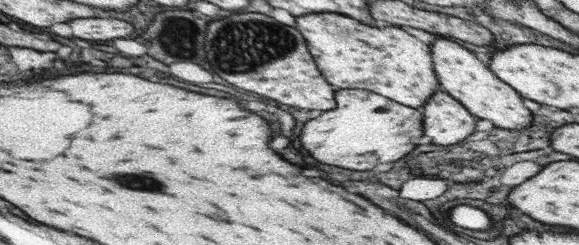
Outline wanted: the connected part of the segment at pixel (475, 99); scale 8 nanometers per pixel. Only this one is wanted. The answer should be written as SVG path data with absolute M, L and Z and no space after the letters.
M437 37L430 48L434 69L440 79L440 90L450 92L456 100L462 100L461 103L478 119L490 120L495 127L510 130L523 129L532 124L532 112L522 100L521 93L494 74L470 49L457 40L444 37Z

